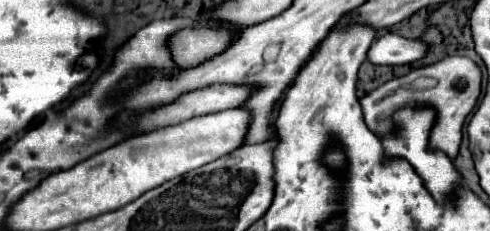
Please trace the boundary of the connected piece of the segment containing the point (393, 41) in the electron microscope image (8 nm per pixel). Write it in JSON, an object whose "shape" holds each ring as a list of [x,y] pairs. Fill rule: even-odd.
{"shape":[[[383,34],[379,36],[369,52],[367,58],[373,64],[409,64],[425,56],[425,44],[419,40],[409,40],[397,34]]]}

